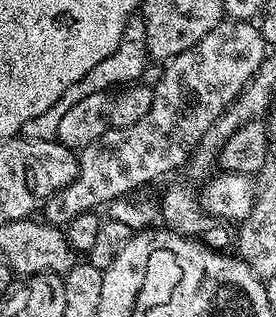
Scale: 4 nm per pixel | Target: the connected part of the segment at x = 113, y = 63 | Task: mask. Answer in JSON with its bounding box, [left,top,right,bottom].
[20,18,150,140]

